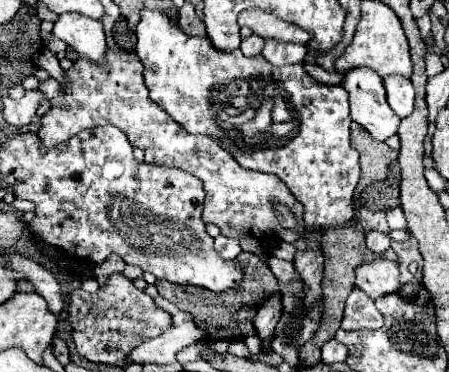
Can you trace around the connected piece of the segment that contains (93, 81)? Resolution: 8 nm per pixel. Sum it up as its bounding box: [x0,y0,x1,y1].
[38,49,302,257]

